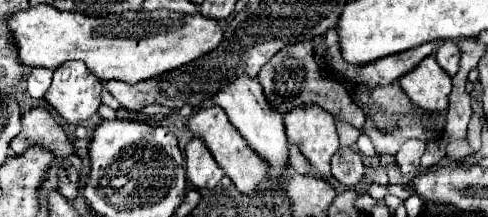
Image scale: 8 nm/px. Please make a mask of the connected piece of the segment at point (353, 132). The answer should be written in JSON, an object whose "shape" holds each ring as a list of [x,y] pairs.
{"shape":[[[336,120],[336,126],[338,126],[338,136],[340,136],[340,146],[354,146],[356,138],[360,136],[360,130],[352,128],[350,124],[342,120]]]}

